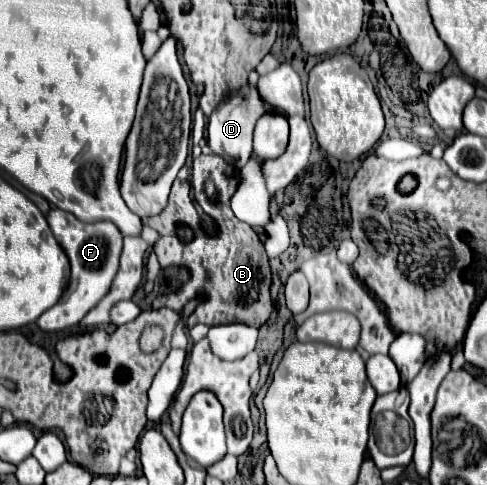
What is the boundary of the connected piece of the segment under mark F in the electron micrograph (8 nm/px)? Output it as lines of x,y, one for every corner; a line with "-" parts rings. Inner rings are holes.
51,208
51,212
47,214
47,222
49,222
53,236
57,238
57,242
61,244
61,248
65,250
65,254
69,258
71,278
69,278
67,290
63,292
59,302
39,316
37,326
45,332
59,332
59,330
77,326
81,322
81,318
107,296
111,282
119,268
123,236
121,236
119,228
109,220
87,224
87,222
81,222
79,218
75,218
71,212
65,212
59,208

